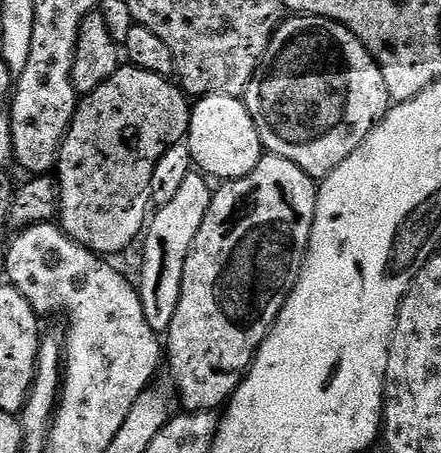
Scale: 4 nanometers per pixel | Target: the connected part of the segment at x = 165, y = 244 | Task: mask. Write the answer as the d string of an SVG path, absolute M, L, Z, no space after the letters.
M192 170L188 178L184 178L176 195L149 217L141 241L142 281L137 281L136 287L144 306L144 318L156 333L166 333L172 326L172 318L176 318L176 306L180 306L184 262L200 230L200 222L204 222L204 214L208 214L211 195L211 181L203 173Z

